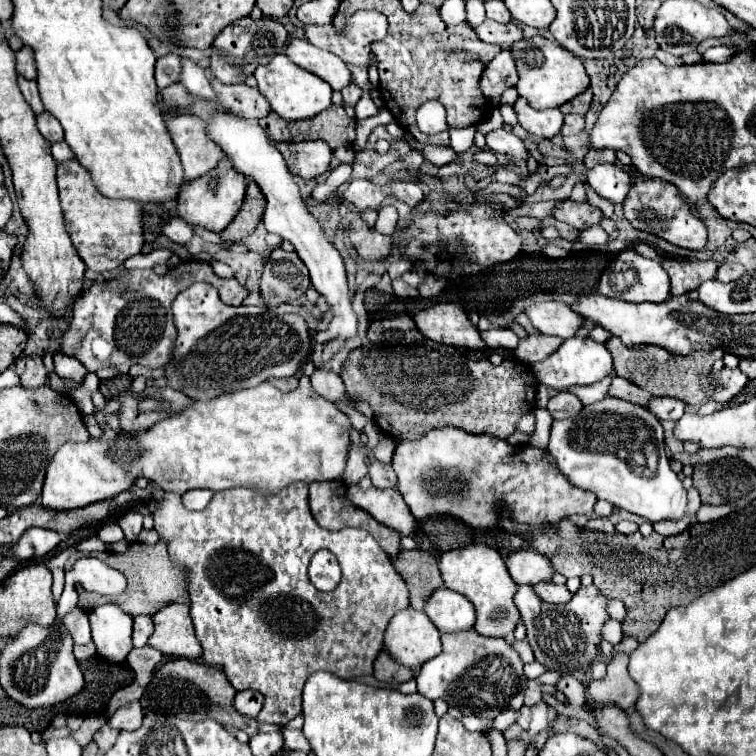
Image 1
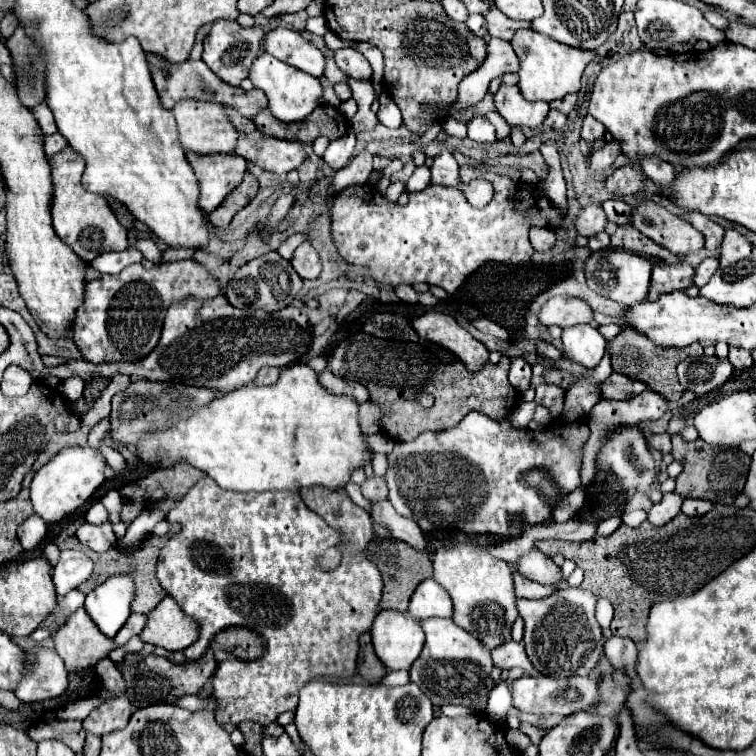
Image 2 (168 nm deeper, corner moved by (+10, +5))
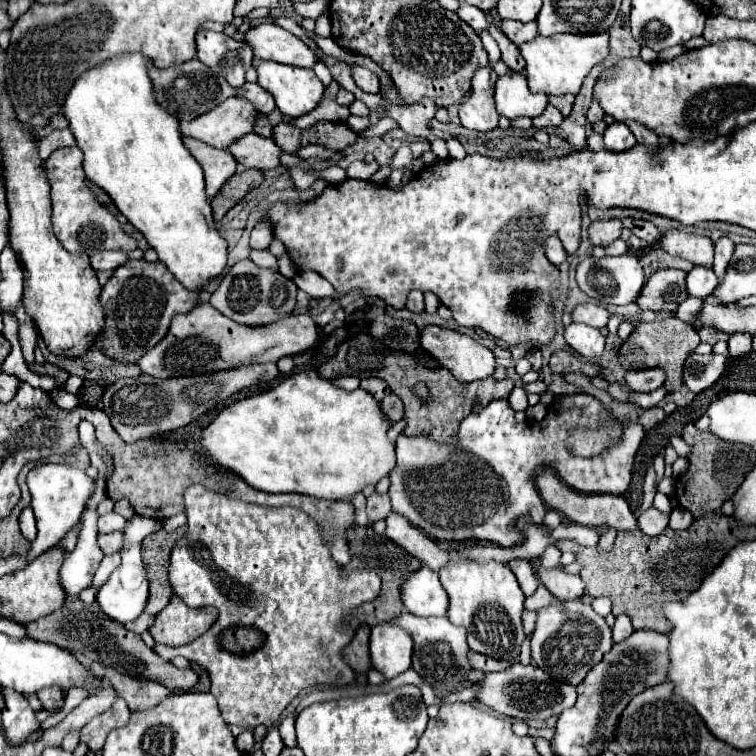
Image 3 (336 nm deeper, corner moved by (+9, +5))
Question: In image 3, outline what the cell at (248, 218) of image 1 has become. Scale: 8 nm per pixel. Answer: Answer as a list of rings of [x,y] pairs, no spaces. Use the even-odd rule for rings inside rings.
[[[242,169],[236,175],[232,175],[230,181],[224,183],[220,193],[212,197],[214,221],[220,221],[228,209],[232,209],[250,189],[258,187],[262,181],[264,181],[264,175],[258,169]]]

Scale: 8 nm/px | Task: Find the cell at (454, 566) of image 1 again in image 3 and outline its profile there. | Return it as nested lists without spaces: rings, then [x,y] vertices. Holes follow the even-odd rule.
[[[452,559],[446,567],[440,569],[440,581],[450,597],[448,619],[466,627],[468,647],[472,651],[500,661],[512,661],[520,655],[520,645],[526,639],[522,629],[524,593],[514,573],[504,563]]]

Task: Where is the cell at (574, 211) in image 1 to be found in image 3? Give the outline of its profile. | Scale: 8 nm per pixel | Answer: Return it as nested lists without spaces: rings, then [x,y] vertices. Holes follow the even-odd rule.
[[[610,219],[610,221],[594,221],[588,229],[590,233],[590,241],[594,245],[600,245],[600,247],[606,247],[610,245],[612,241],[616,241],[622,233],[624,225],[620,219]]]

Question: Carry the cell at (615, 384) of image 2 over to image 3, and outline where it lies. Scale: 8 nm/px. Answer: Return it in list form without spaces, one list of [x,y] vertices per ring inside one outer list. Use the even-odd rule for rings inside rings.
[[[640,369],[626,373],[626,385],[636,393],[650,393],[658,389],[666,381],[666,373],[662,369]]]

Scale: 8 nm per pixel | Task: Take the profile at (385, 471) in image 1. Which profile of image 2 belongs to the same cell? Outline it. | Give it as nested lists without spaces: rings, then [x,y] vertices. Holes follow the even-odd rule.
[[[377,475],[365,479],[365,483],[361,485],[361,491],[363,491],[363,497],[371,501],[387,499],[387,483],[383,477],[377,477]]]

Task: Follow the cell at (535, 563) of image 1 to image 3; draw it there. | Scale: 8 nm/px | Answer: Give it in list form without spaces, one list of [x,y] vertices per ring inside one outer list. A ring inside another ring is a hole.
[[[536,569],[538,579],[550,589],[550,593],[560,601],[574,601],[584,599],[584,581],[580,575],[568,575],[564,569]]]

